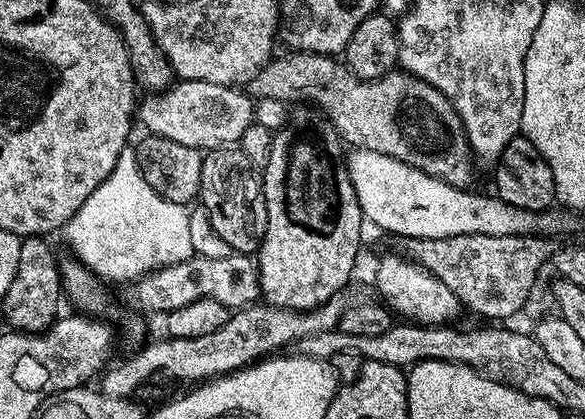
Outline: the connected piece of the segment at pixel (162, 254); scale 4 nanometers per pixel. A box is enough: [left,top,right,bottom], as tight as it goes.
[67,149,192,284]

